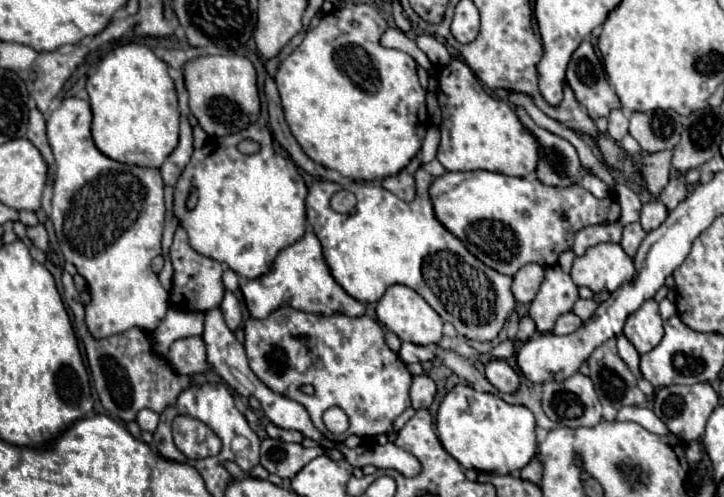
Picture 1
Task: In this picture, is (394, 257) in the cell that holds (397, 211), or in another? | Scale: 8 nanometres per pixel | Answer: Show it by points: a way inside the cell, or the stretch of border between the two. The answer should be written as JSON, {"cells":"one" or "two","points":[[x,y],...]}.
{"cells":"one","points":[[397,250]]}

